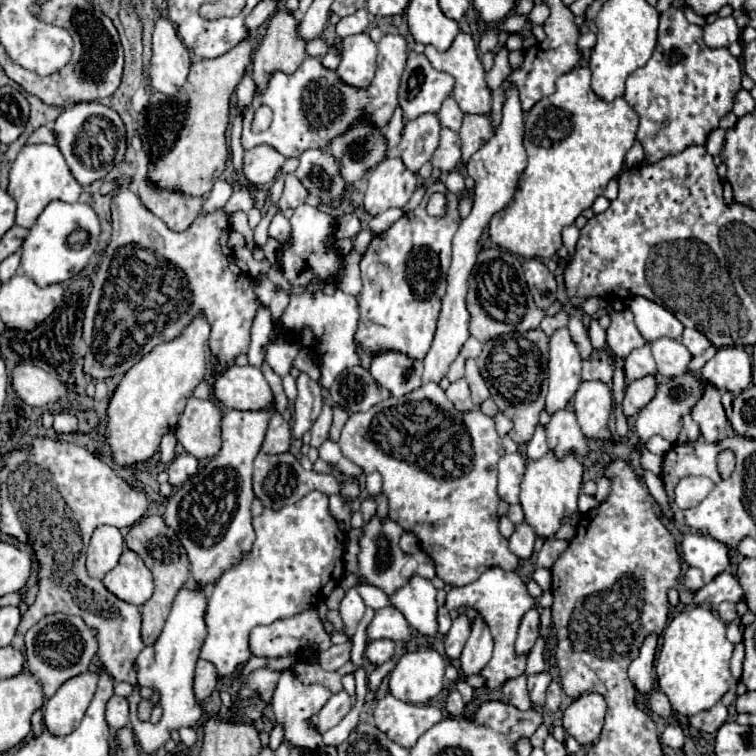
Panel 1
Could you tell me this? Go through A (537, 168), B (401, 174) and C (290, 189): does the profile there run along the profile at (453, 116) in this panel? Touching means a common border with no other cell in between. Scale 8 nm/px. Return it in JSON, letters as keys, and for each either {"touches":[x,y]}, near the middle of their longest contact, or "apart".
{"A":"apart","B":"apart","C":"apart"}

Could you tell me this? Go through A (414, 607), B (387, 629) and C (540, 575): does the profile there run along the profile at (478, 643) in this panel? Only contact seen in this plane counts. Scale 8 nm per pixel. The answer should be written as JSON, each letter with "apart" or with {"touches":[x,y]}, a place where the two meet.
{"A":"apart","B":"apart","C":"apart"}

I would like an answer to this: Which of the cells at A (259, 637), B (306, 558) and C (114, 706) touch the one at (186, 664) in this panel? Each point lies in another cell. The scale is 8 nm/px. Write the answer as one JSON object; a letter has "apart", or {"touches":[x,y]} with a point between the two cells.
{"A":"apart","B":{"touches":[204,624]},"C":{"touches":[128,710]}}

